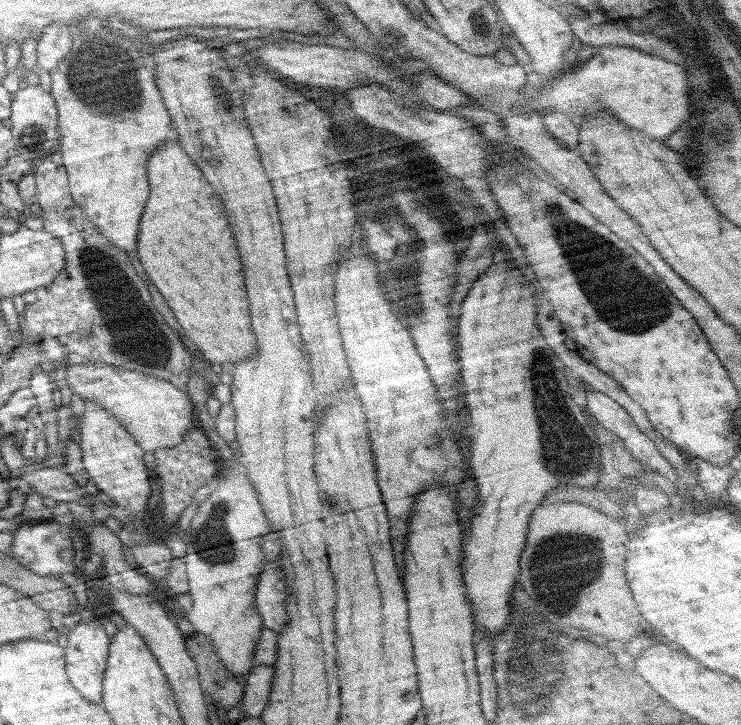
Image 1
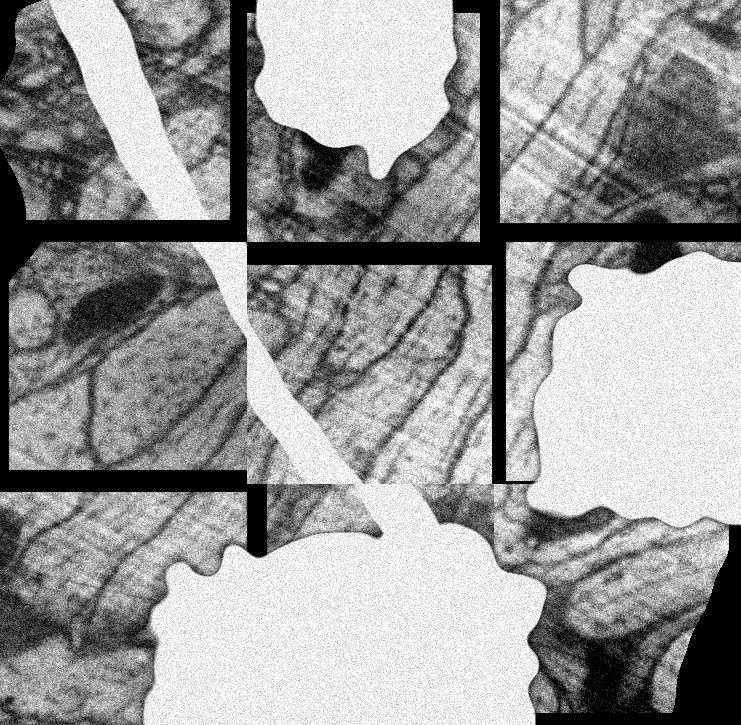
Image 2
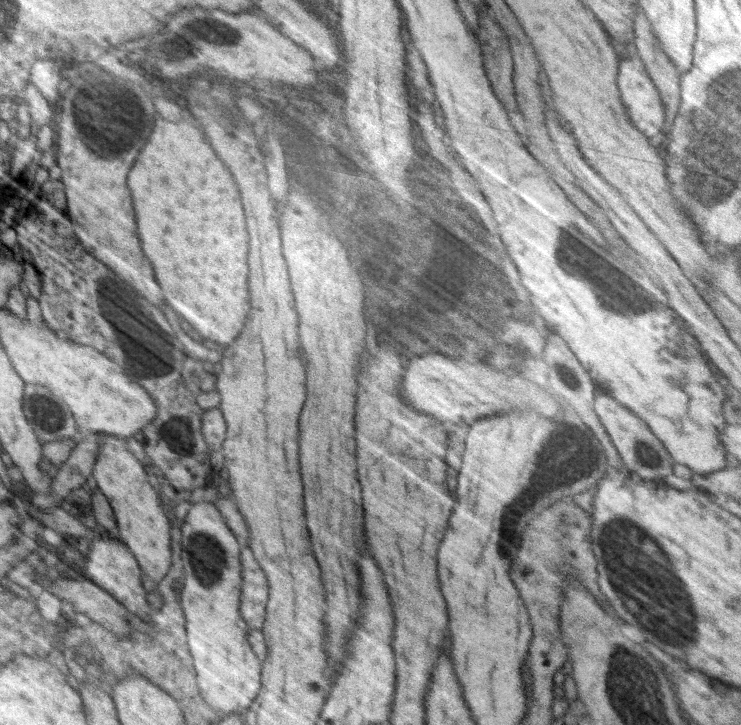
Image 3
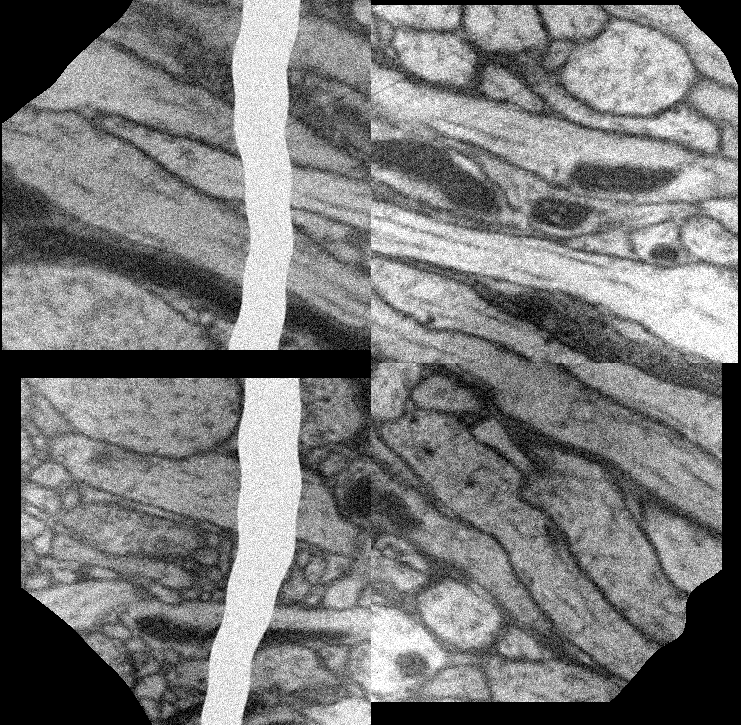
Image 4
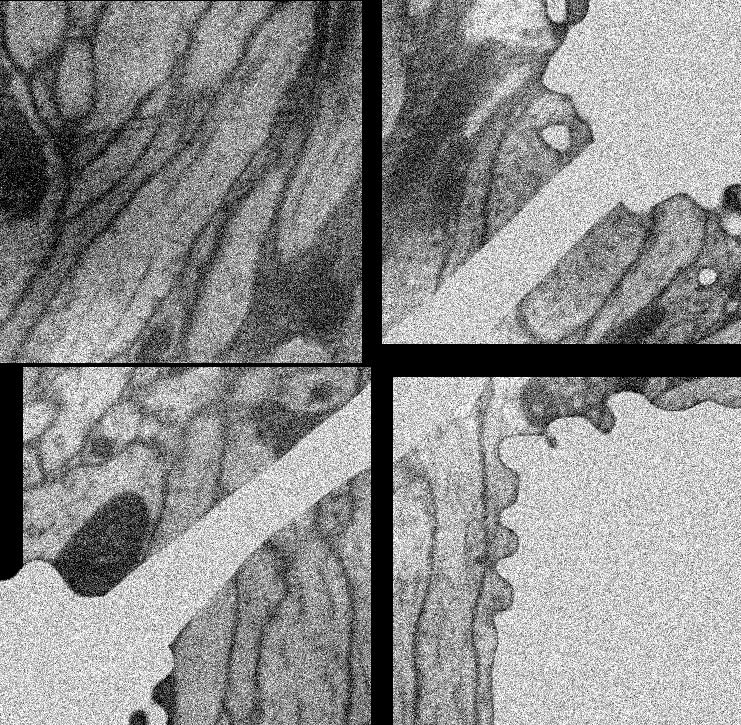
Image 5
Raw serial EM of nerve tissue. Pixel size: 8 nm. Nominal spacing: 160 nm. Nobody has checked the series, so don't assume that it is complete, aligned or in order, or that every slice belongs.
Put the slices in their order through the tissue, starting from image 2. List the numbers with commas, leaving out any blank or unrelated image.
2, 1, 3, 5, 4

